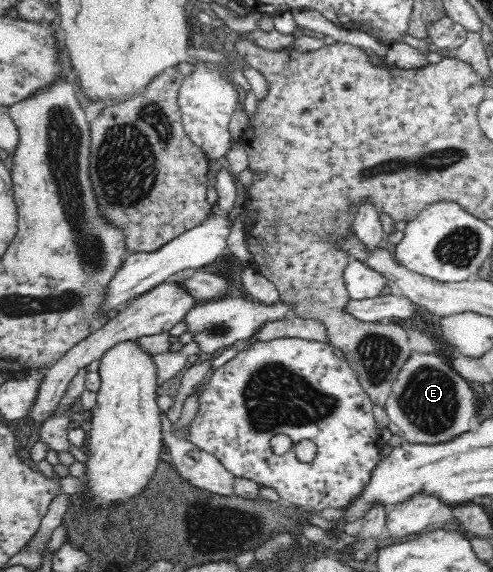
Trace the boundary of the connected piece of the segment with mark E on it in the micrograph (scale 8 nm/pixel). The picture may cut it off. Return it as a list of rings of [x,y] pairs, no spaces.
[[[412,352],[405,366],[399,370],[383,407],[390,422],[403,432],[403,440],[407,444],[435,445],[449,443],[455,436],[469,430],[471,418],[477,413],[476,402],[469,382],[453,369],[446,356],[439,352]]]

